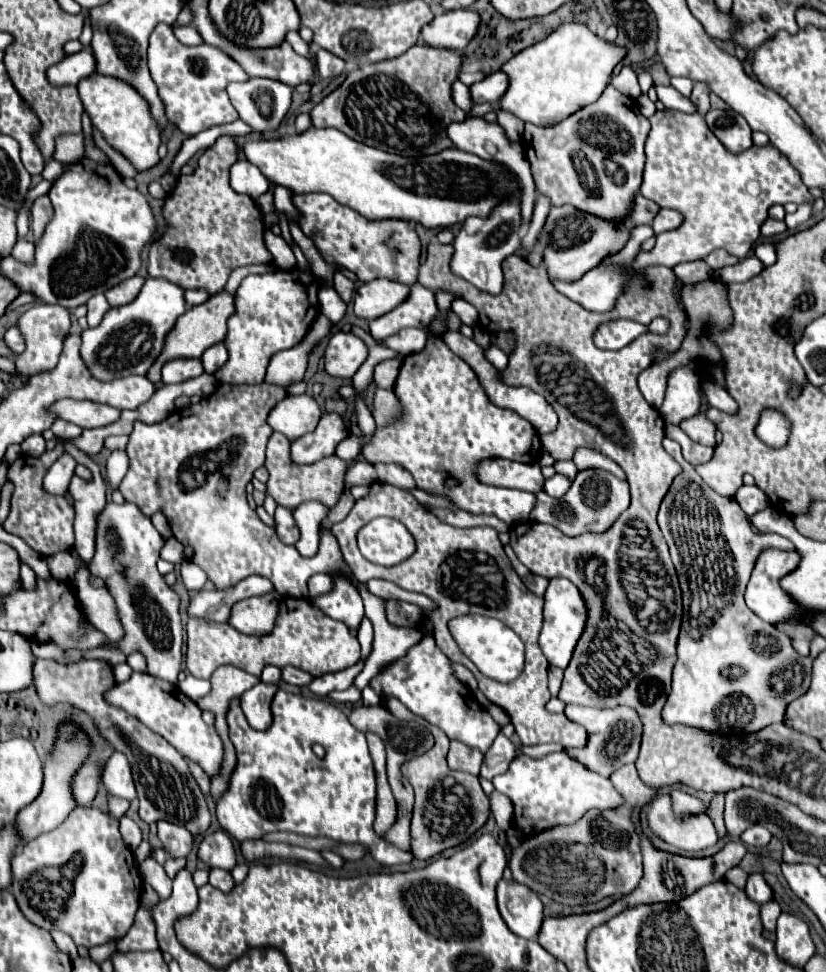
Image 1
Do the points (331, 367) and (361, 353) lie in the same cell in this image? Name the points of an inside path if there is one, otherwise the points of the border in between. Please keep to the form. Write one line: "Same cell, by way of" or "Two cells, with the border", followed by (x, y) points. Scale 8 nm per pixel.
Same cell, by way of (344, 358)

